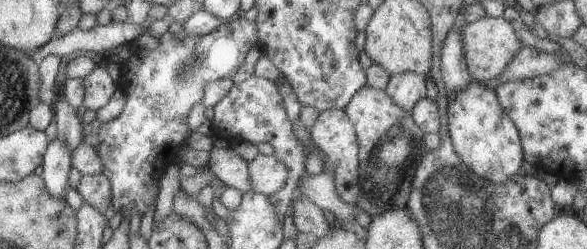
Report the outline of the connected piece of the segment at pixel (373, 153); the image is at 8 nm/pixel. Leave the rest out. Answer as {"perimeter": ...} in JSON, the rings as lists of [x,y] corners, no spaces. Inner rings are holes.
{"perimeter":[[[368,84],[362,86],[343,108],[350,123],[354,126],[358,144],[359,181],[361,183],[362,197],[356,203],[368,217],[372,217],[392,206],[404,206],[407,202],[411,181],[416,164],[429,150],[423,142],[423,131],[414,123],[409,111],[397,106],[392,98],[384,91]]]}

